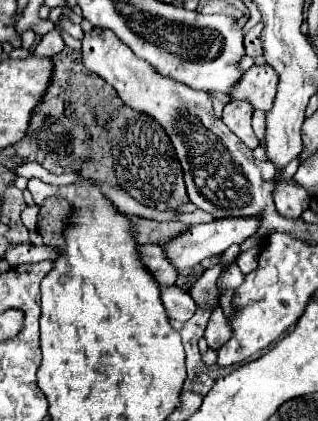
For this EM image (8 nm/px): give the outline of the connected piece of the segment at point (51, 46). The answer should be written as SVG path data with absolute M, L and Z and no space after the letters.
M52 29L50 33L46 33L46 35L40 39L40 43L36 45L34 55L36 55L36 57L52 57L52 55L60 53L64 47L66 47L66 45L64 45L64 41L62 41L60 31Z

